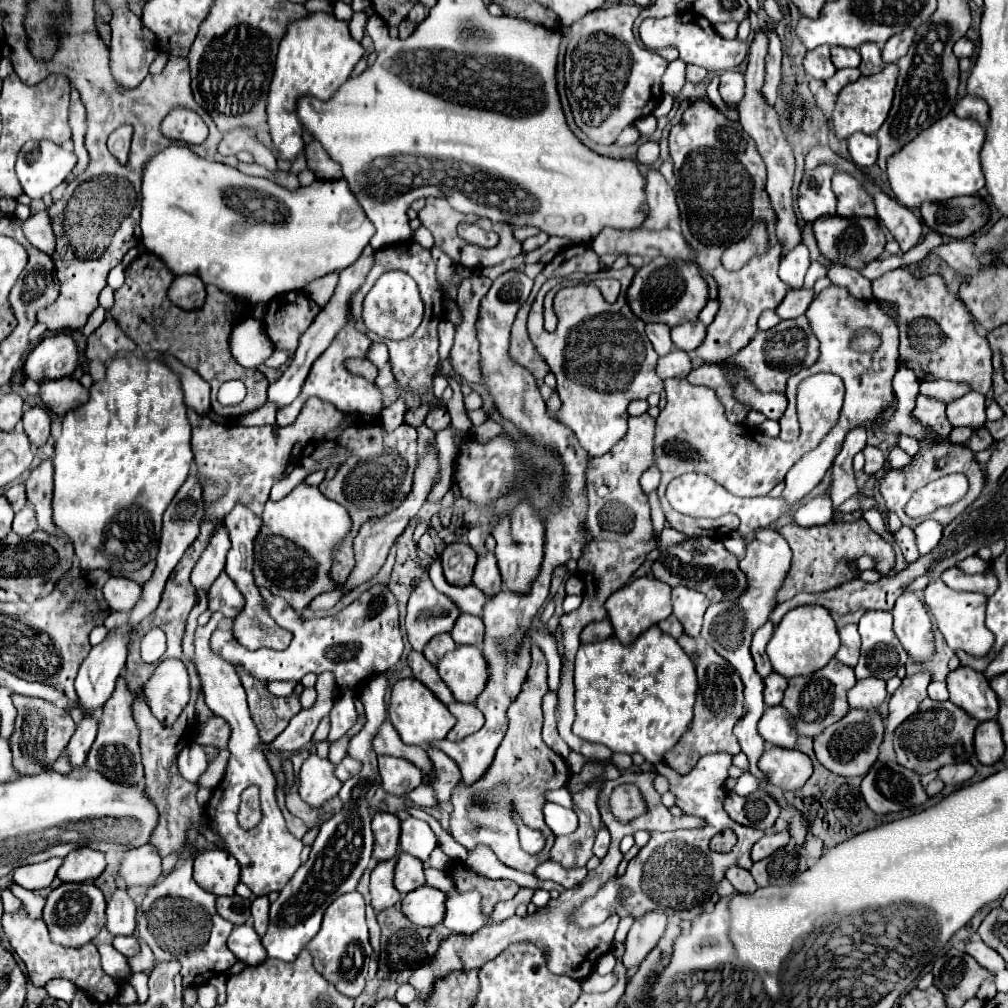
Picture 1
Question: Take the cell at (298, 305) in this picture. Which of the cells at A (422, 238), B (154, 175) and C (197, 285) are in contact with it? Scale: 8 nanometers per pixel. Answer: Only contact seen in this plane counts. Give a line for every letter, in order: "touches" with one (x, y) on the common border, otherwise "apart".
A: apart
B: touches (284, 292)
C: apart

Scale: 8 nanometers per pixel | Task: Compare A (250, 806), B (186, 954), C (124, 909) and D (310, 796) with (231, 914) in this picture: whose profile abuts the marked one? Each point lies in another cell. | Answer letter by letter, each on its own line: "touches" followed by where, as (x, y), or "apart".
A: apart
B: touches (220, 913)
C: apart
D: apart

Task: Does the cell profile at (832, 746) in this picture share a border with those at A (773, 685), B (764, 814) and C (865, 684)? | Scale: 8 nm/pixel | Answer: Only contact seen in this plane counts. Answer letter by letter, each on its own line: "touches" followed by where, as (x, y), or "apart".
A: apart
B: apart
C: touches (863, 708)

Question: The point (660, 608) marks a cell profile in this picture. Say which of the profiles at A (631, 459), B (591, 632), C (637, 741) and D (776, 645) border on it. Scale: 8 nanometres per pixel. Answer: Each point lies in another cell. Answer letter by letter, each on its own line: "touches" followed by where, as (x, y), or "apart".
A: touches (610, 595)
B: touches (611, 625)
C: touches (636, 639)
D: apart

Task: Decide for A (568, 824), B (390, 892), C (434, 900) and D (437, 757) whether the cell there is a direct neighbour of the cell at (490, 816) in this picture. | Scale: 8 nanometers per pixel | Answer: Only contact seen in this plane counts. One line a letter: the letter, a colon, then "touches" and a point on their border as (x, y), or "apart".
A: touches (545, 822)
B: apart
C: apart
D: touches (452, 792)

